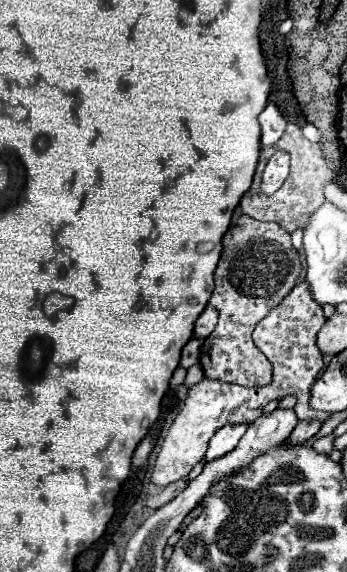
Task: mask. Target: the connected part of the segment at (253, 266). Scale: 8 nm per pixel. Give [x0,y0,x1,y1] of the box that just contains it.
[200,214,302,386]

